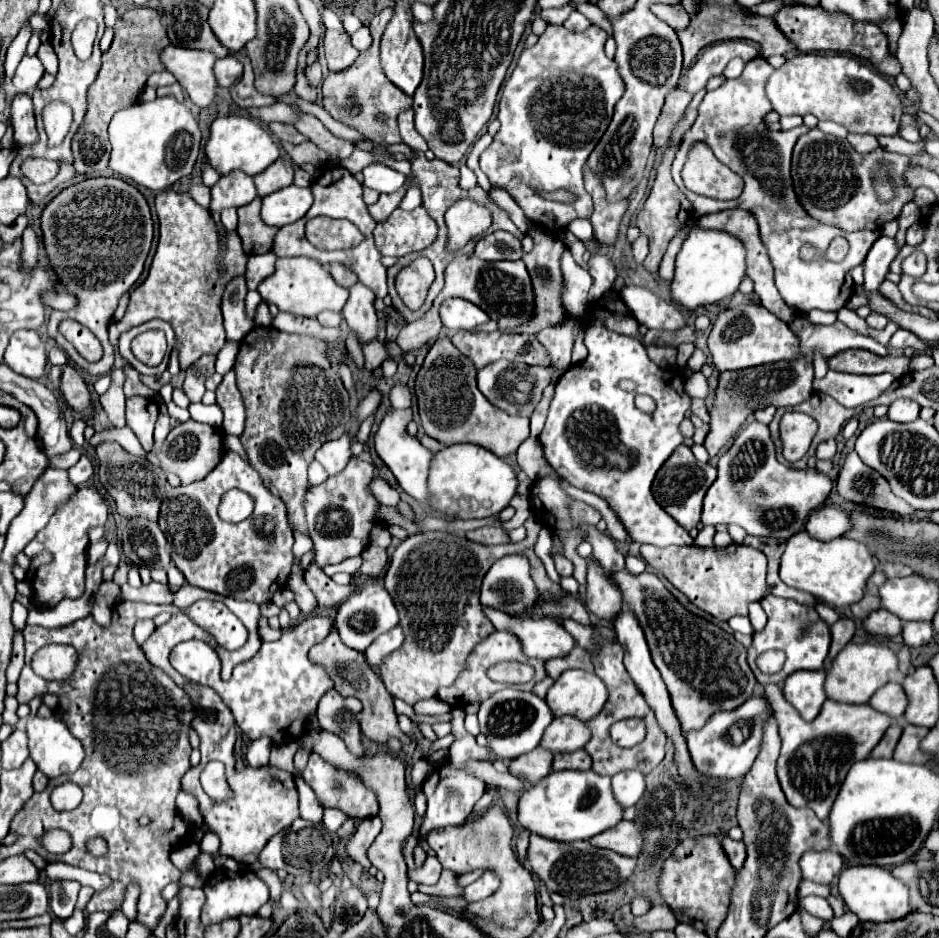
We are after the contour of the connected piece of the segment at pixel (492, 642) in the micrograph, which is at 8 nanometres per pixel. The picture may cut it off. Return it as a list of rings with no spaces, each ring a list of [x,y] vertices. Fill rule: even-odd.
[[[495,630],[495,632],[491,632],[489,636],[485,636],[485,638],[473,648],[471,656],[467,658],[467,664],[465,664],[463,672],[459,674],[459,680],[455,680],[455,684],[449,686],[449,688],[441,688],[441,690],[439,690],[439,698],[441,698],[443,702],[447,702],[451,708],[463,708],[463,706],[467,706],[467,704],[471,704],[471,702],[483,702],[483,700],[491,698],[495,692],[503,690],[505,684],[491,682],[491,680],[487,678],[487,668],[493,666],[493,664],[497,664],[497,662],[501,662],[501,660],[529,662],[529,664],[535,668],[535,680],[527,682],[527,684],[525,684],[525,690],[533,690],[533,686],[535,686],[537,682],[541,682],[541,680],[547,676],[545,660],[531,660],[531,658],[523,656],[521,644],[519,644],[519,640],[517,640],[515,634],[511,634],[509,630]]]

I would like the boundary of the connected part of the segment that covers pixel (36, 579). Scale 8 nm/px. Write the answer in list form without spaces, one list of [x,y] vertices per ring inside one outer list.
[[[79,488],[67,502],[59,504],[55,514],[51,516],[49,524],[37,534],[37,538],[33,542],[27,544],[25,554],[29,558],[39,556],[45,550],[51,550],[53,560],[45,566],[41,566],[35,572],[31,586],[33,586],[33,600],[37,602],[37,606],[55,606],[59,600],[63,598],[79,598],[85,592],[85,572],[87,568],[87,530],[97,526],[97,524],[105,524],[109,516],[109,508],[105,504],[105,500],[101,498],[101,494],[93,488]]]

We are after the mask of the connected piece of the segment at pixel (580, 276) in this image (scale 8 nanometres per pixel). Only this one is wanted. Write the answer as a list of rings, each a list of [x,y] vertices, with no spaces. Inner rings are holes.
[[[571,252],[563,254],[561,270],[563,270],[563,278],[567,282],[565,284],[567,292],[563,292],[563,308],[567,310],[567,314],[571,314],[575,318],[587,308],[587,292],[593,284],[593,278],[589,276],[589,272],[585,268],[581,268],[573,260]]]

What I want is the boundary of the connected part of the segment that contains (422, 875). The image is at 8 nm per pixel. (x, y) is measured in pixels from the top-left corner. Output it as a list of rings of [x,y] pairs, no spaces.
[[[428,856],[419,869],[411,870],[408,868],[407,876],[409,880],[417,882],[417,884],[435,884],[438,882],[442,870],[442,865],[437,858]]]

